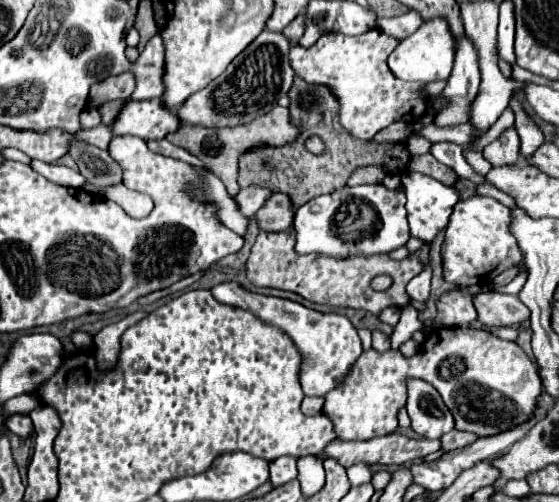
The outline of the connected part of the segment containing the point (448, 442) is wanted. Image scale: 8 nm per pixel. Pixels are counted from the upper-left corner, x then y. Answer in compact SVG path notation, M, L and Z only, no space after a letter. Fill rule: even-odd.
M452 430L452 432L444 434L444 438L440 438L440 440L442 440L442 448L444 448L444 450L455 450L472 444L476 438L478 438L478 436L472 434L472 432Z

